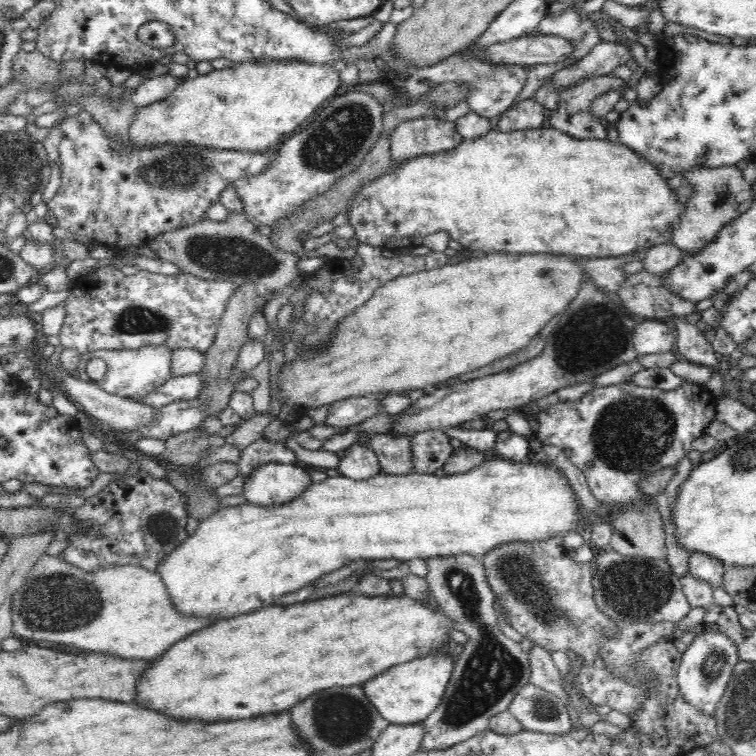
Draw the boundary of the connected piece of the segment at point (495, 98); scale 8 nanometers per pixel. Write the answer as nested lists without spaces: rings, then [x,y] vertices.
[[[461,51],[451,54],[433,67],[414,70],[399,83],[405,87],[407,97],[410,99],[409,104],[414,102],[414,98],[421,97],[439,84],[446,82],[455,82],[460,86],[463,84],[467,90],[471,90],[467,92],[465,98],[469,108],[480,116],[490,119],[501,115],[520,96],[520,91],[524,88],[531,69],[529,65],[490,63],[476,55],[466,55],[464,51]]]

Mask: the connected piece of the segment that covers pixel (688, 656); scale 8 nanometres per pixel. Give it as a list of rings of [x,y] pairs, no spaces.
[[[710,630],[696,635],[686,651],[679,656],[677,684],[683,699],[706,716],[715,714],[716,706],[725,693],[734,665],[739,660],[737,646],[726,634]]]

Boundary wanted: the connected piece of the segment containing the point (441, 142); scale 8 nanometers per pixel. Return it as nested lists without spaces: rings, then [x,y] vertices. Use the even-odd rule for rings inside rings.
[[[428,115],[400,123],[390,140],[391,166],[397,167],[404,159],[458,147],[464,138],[458,134],[455,122]]]

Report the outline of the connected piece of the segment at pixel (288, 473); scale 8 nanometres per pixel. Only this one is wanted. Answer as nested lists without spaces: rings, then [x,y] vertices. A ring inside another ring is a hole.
[[[266,463],[246,478],[242,494],[260,506],[284,505],[312,484],[310,474],[295,464]]]

